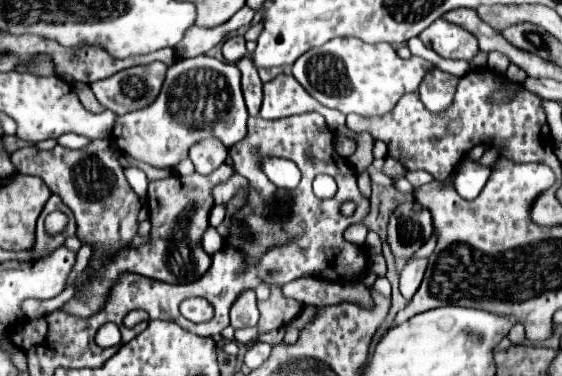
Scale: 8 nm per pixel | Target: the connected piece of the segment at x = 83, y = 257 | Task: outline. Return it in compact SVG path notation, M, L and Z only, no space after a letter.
M83 244L77 253L76 263L68 277L66 286L72 284L75 279L80 275L86 268L89 260L94 253L95 248L92 248L89 244Z

